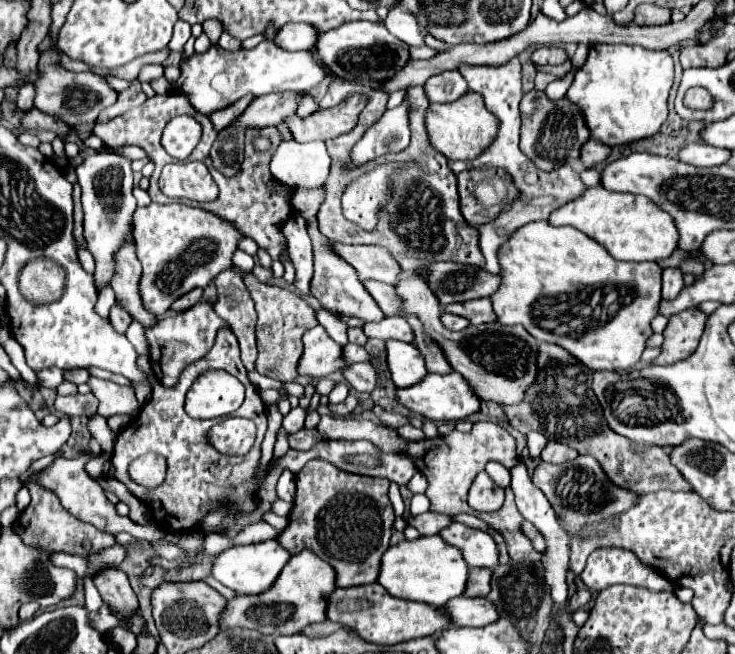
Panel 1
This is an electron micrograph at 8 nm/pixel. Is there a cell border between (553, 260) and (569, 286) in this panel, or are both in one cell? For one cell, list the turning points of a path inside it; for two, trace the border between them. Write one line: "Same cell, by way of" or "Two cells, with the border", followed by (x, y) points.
Same cell, by way of (559, 274)

